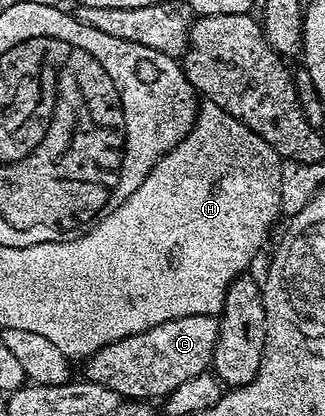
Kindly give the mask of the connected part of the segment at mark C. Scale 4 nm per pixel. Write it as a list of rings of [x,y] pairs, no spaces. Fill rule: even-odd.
[[[186,315],[170,319],[166,323],[158,323],[158,327],[150,327],[150,331],[118,339],[100,348],[83,362],[83,376],[113,389],[124,399],[164,399],[182,383],[209,372],[219,334],[220,323],[215,316]]]

